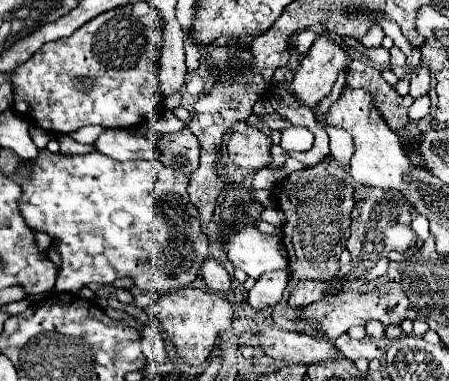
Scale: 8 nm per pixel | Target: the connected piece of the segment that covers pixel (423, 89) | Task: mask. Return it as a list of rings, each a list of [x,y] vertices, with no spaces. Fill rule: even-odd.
[[[420,65],[410,73],[410,97],[418,99],[418,97],[426,95],[428,89],[430,89],[430,75],[428,75],[426,67]]]

